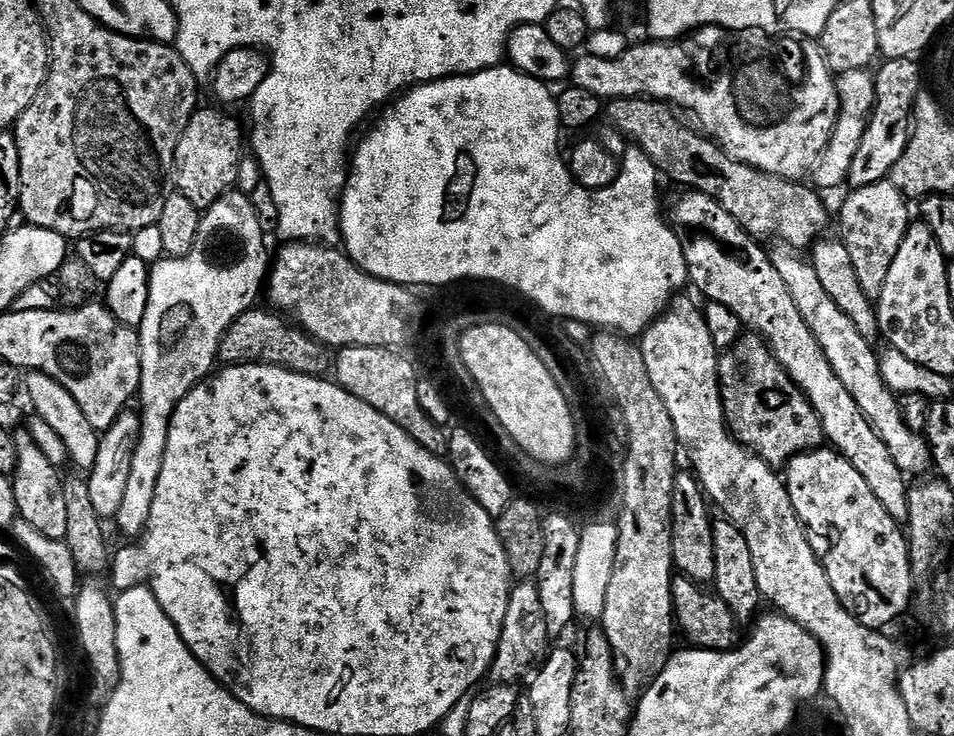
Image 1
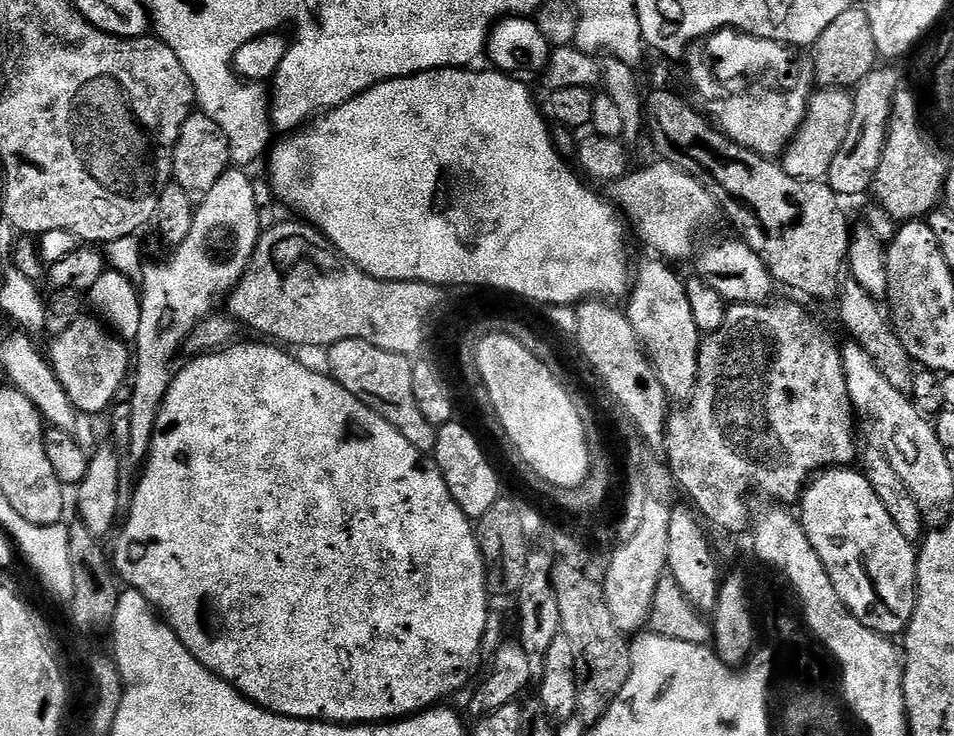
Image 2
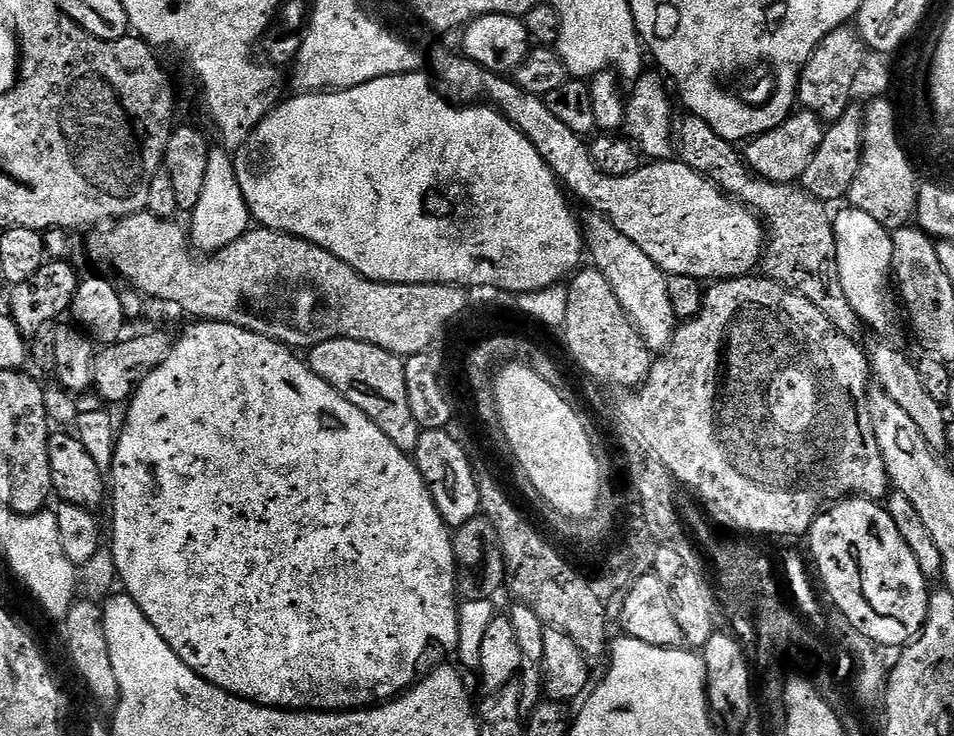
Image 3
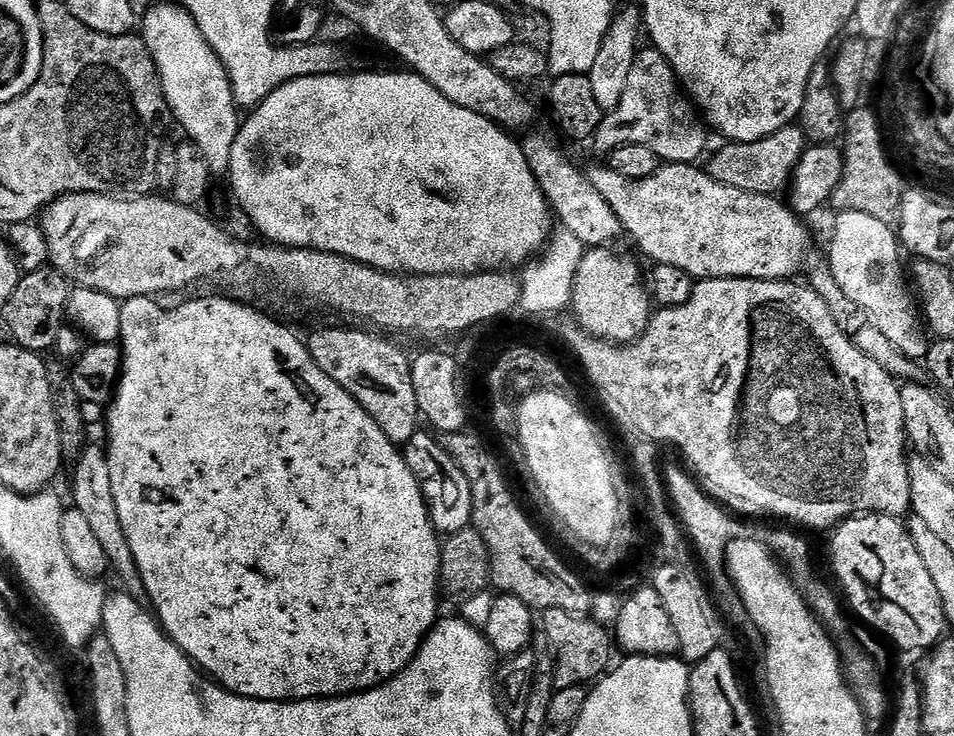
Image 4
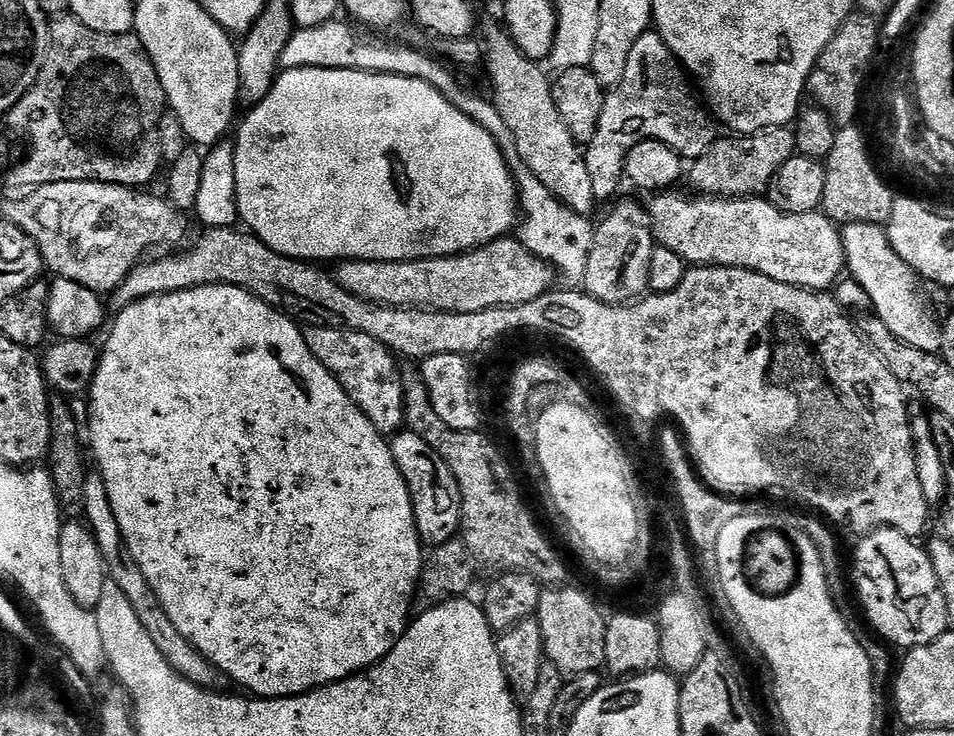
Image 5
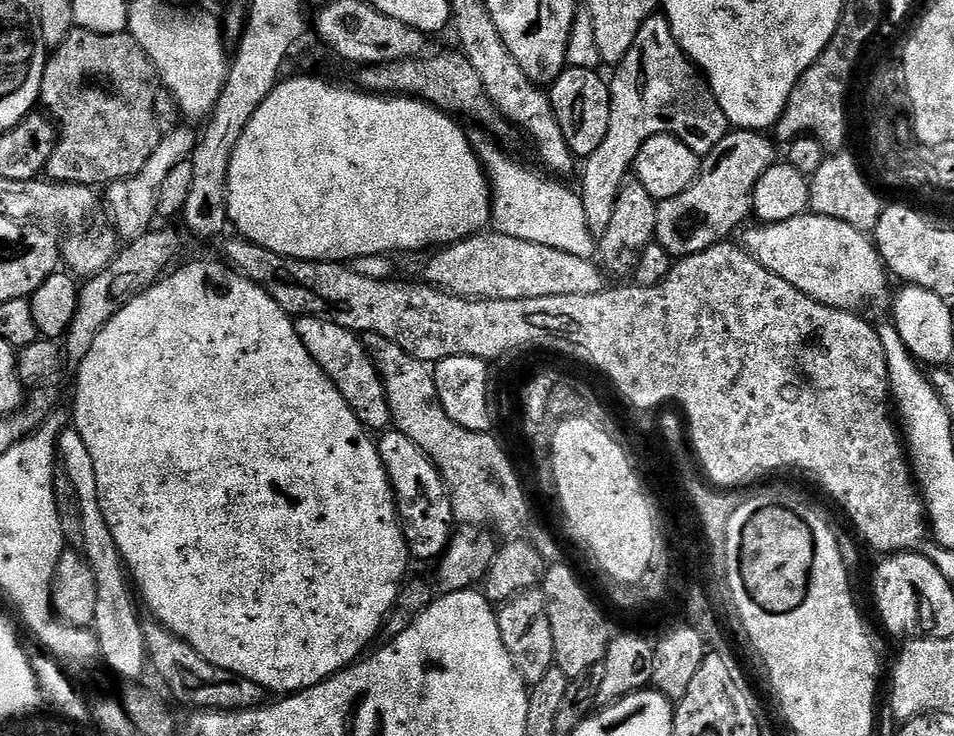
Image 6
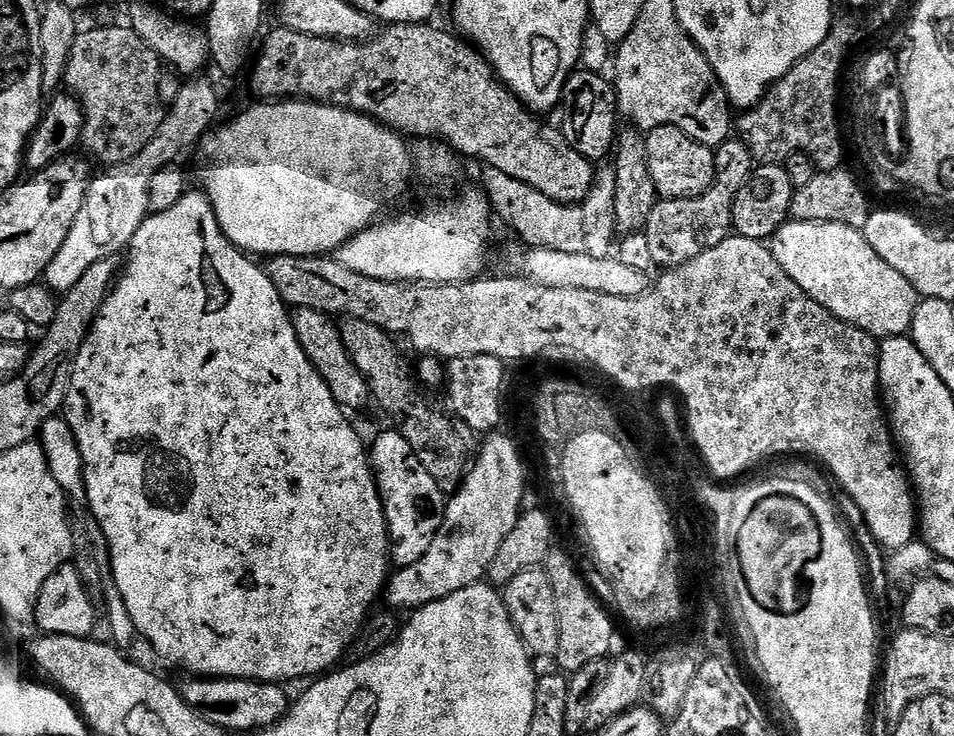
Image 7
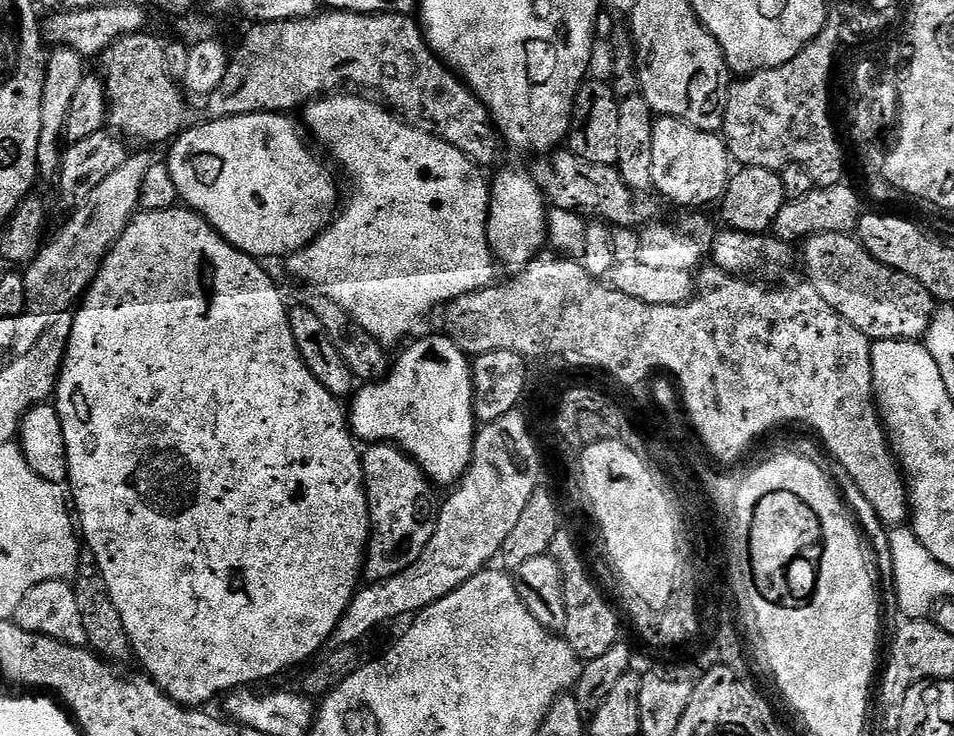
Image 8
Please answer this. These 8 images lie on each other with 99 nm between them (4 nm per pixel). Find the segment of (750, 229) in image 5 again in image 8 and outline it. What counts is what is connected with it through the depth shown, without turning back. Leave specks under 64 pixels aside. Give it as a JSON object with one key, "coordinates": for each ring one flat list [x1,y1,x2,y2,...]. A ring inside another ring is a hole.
{"coordinates":[[847,232,812,236,803,241,802,248,804,248,804,268,808,271,807,283,812,284,814,290,818,290,818,294,822,294,826,306,842,314,842,318,846,318,850,326,862,330,862,334,866,334,869,340,873,342,878,340,919,341,927,337,934,311,934,301,926,290,926,286,922,286,922,282,914,282,914,278,878,262,861,246,855,235]]}

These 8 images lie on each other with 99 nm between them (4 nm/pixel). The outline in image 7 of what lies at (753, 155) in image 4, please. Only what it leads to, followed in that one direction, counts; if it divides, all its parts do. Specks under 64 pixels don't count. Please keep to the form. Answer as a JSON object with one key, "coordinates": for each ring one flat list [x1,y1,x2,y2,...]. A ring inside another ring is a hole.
{"coordinates":[[729,138,715,149,715,153,716,177,702,195,685,200,657,199,643,230,644,237,650,241,650,255,654,257,657,269,680,267,733,235,734,200,738,198,738,190,746,186,754,161,751,150,739,138]]}

